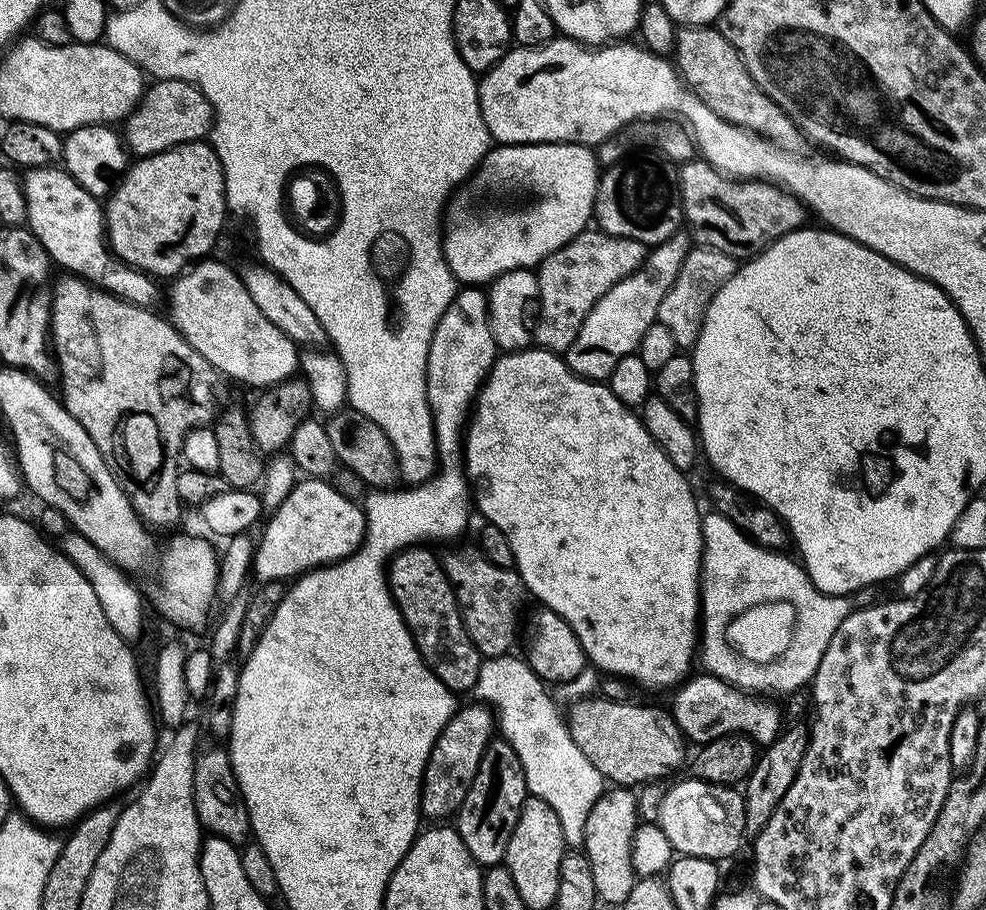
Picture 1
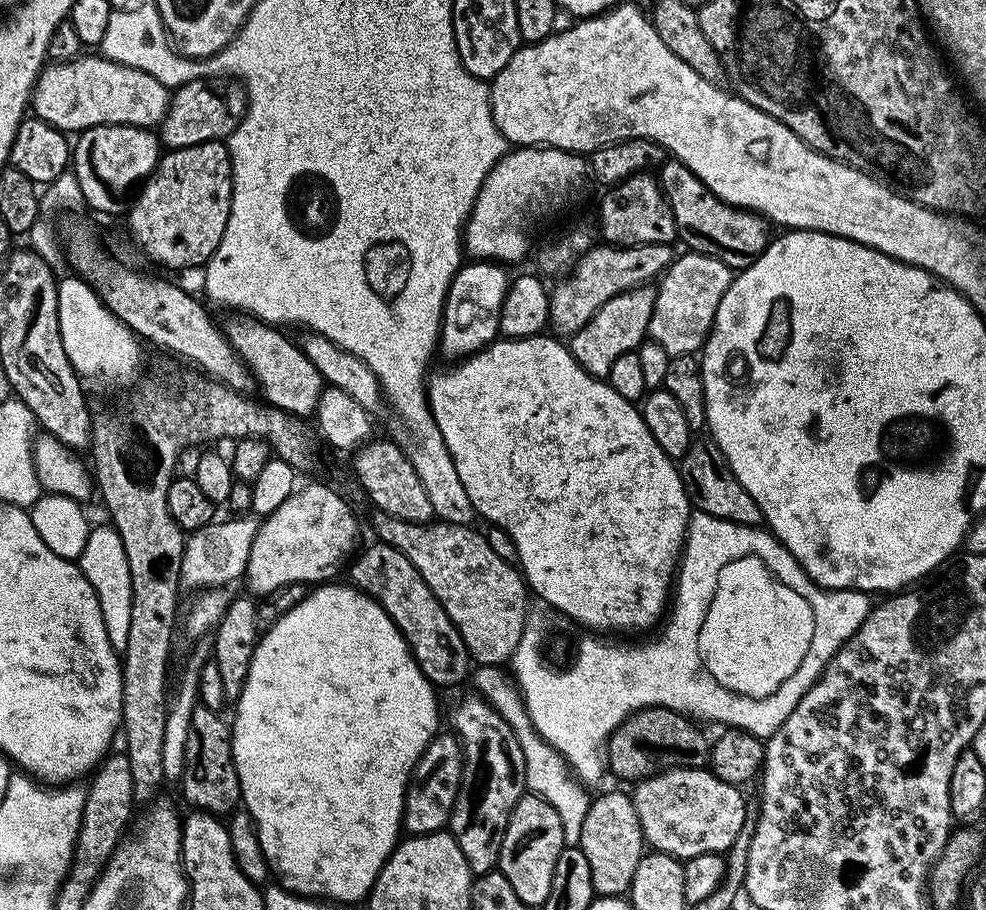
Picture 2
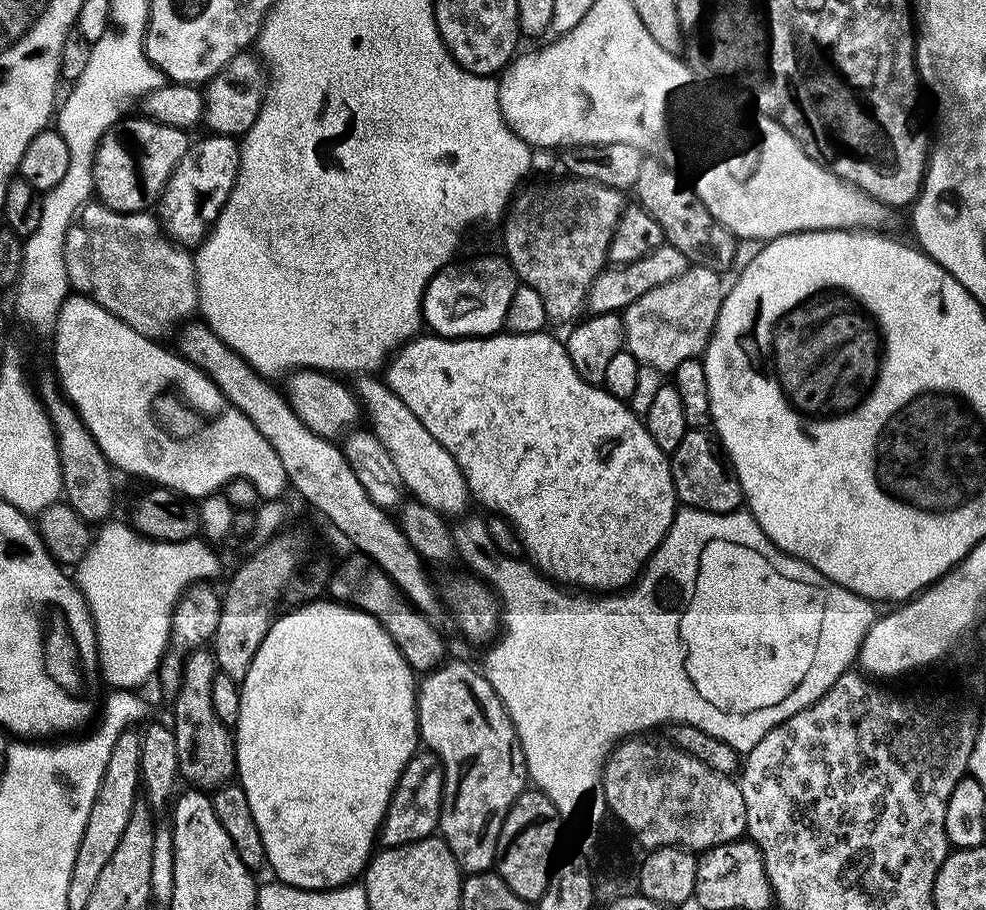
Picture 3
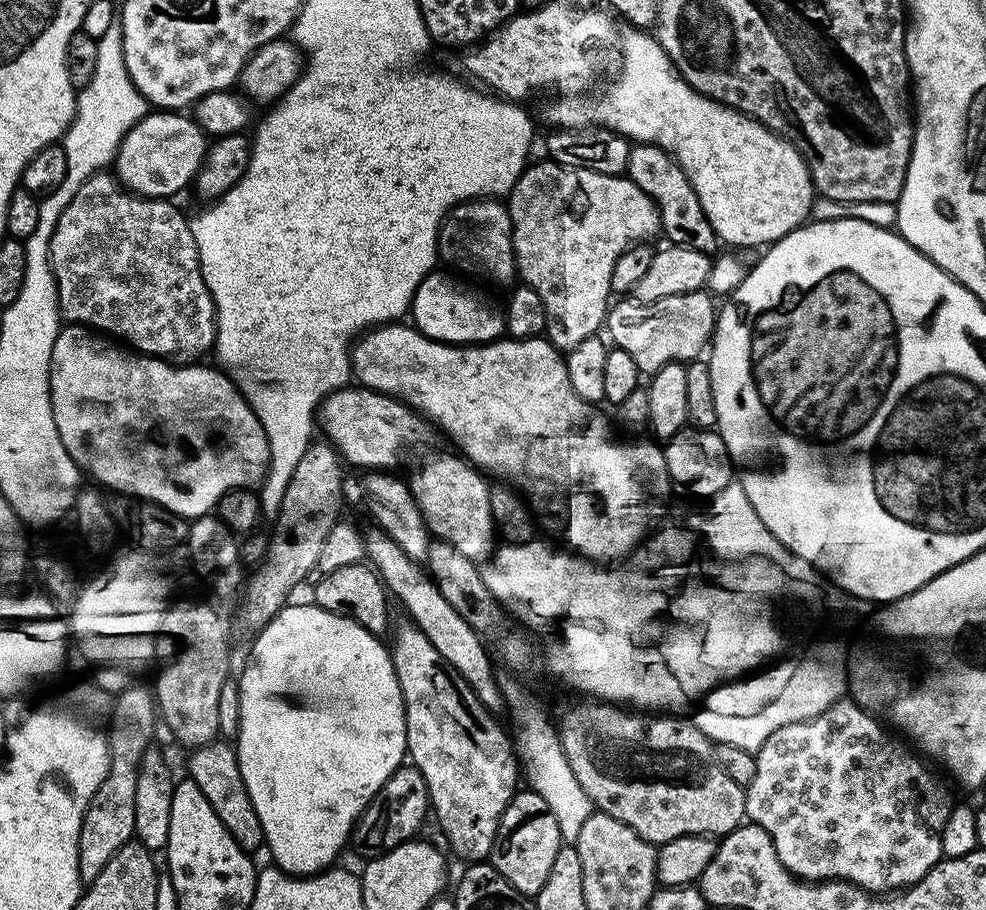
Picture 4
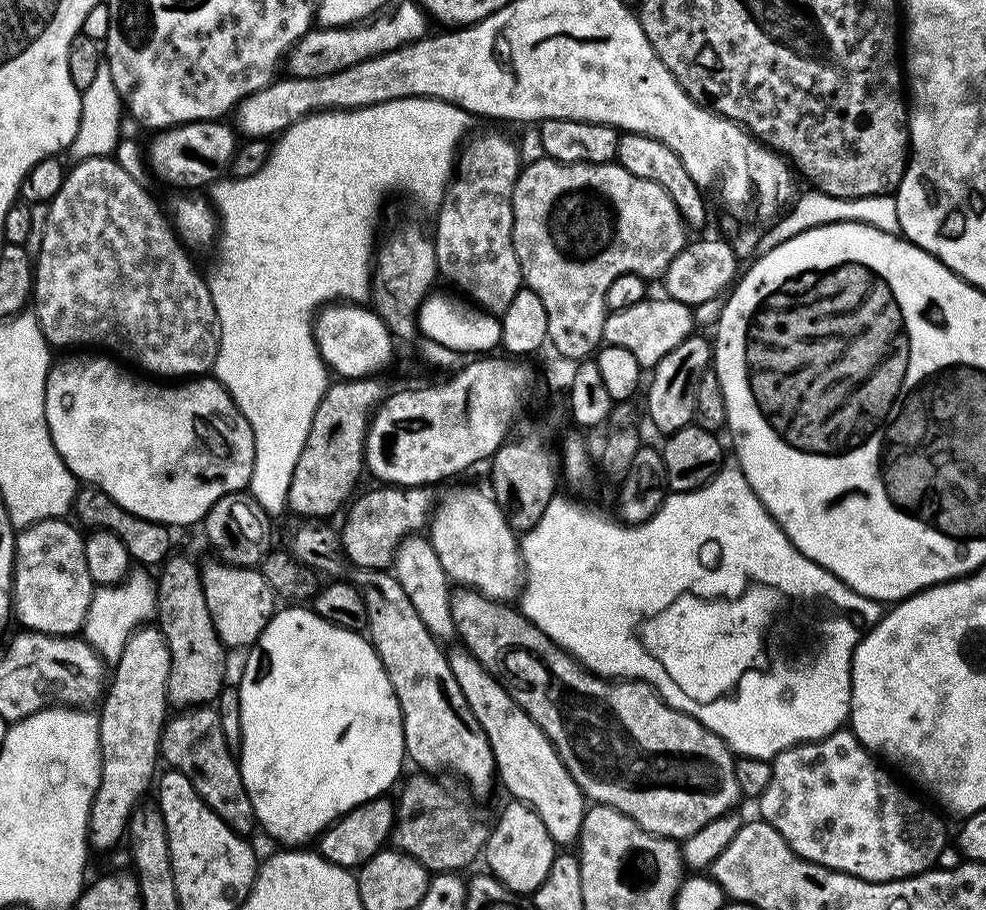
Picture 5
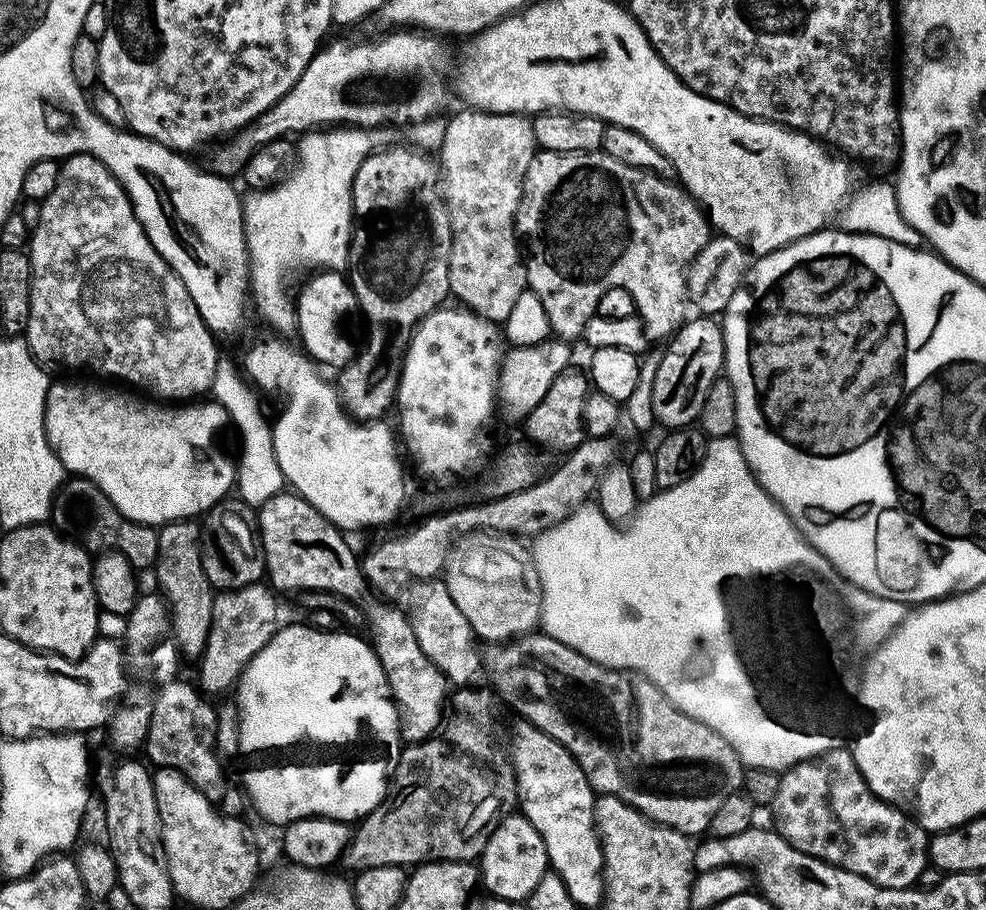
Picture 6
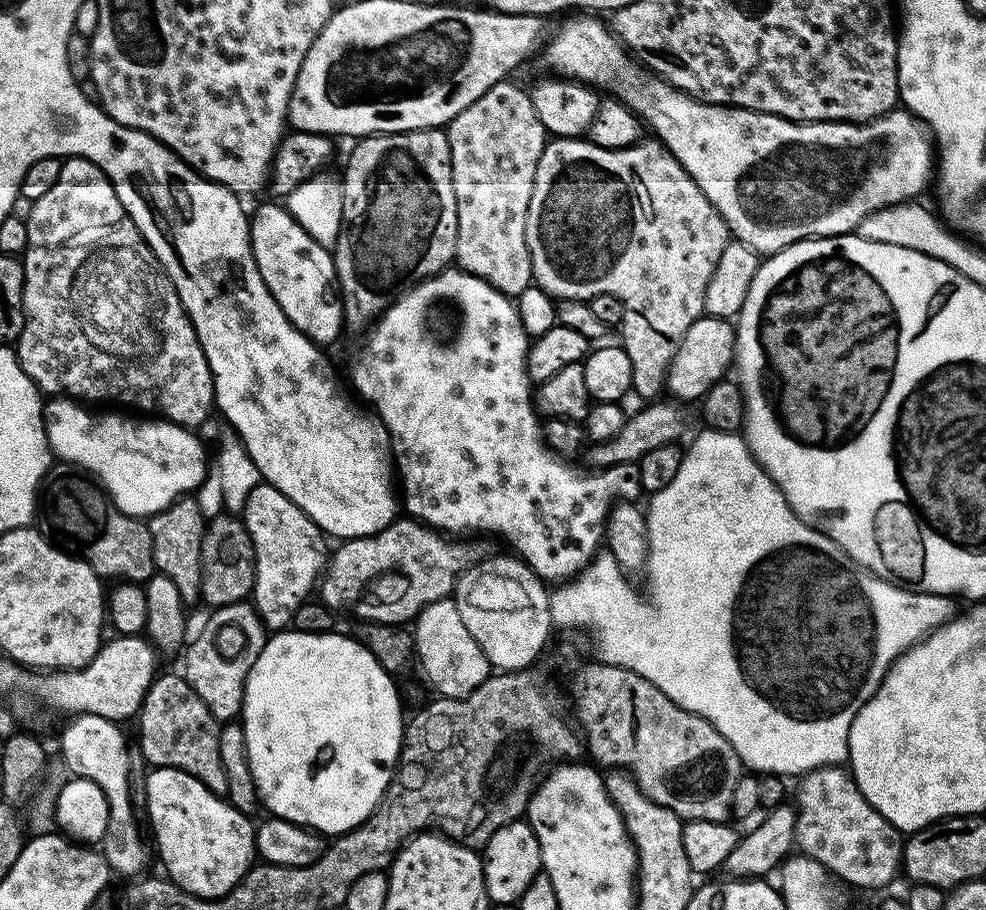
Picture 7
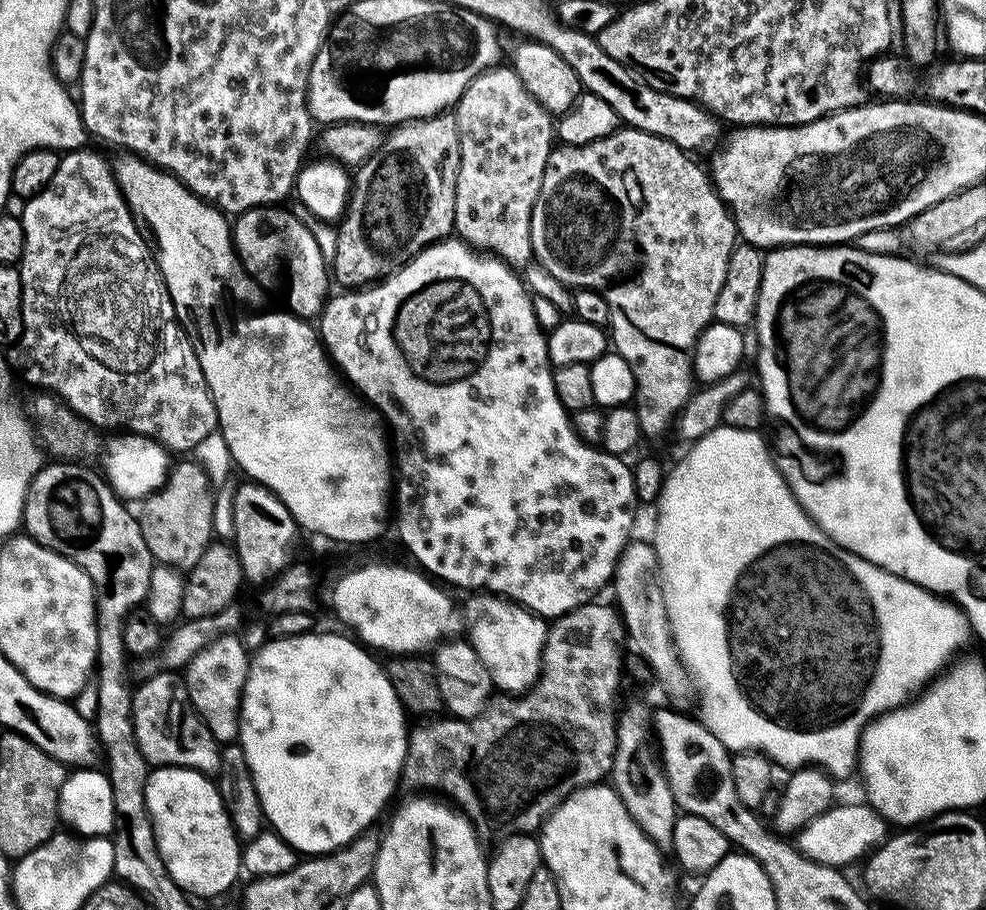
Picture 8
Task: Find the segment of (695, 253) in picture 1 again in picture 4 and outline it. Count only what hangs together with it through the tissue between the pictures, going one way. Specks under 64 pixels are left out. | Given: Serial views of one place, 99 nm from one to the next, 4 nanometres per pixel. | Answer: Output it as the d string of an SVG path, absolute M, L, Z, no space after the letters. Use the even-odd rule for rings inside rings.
M707 291L670 294L658 302L640 304L635 298L620 298L611 305L606 317L606 332L612 335L611 343L626 350L641 374L654 374L667 364L691 362L709 347L716 331L717 305Z

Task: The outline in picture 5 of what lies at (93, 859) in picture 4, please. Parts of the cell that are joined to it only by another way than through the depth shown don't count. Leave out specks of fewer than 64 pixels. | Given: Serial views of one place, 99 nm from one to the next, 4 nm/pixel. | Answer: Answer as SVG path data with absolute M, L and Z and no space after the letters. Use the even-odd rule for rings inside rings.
M141 626L132 633L119 659L114 662L116 669L113 672L111 669L98 708L100 781L88 819L88 843L95 851L97 848L100 852L108 852L118 847L120 840L122 844L128 835L128 822L137 807L136 800L143 798L151 784L153 787L157 775L156 760L158 764L161 759L160 736L170 715L168 679L171 661L166 638L159 627Z

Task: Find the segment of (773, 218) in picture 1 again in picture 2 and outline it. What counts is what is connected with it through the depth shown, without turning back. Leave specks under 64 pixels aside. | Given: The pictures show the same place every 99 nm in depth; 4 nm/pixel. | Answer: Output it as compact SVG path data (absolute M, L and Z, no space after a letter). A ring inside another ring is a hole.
M665 159L659 168L658 183L672 208L676 236L684 239L691 251L718 258L727 268L735 269L736 260L751 261L768 247L770 224L764 217L745 208L731 208L729 204L723 204L685 164L679 164L677 160Z

